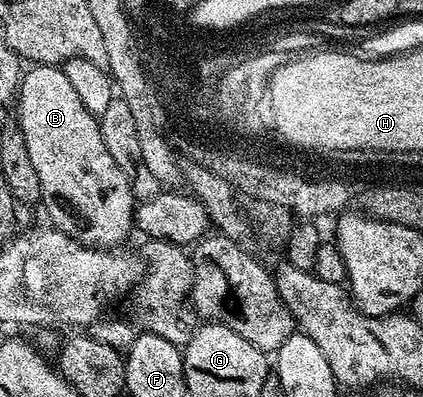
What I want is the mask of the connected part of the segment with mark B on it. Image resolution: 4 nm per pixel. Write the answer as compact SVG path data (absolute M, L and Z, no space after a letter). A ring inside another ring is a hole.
M33 64L29 69L32 70L29 73L27 70L21 76L18 86L18 124L26 139L26 151L30 151L34 171L38 171L41 194L45 198L52 197L56 205L64 204L72 212L73 219L84 224L65 224L63 231L67 237L72 237L82 245L91 245L93 249L105 251L123 246L128 232L134 229L134 194L128 176L120 170L118 163L114 163L110 151L106 151L97 114L86 111L82 99L78 99L78 91L74 91L70 79L66 79L63 68Z

